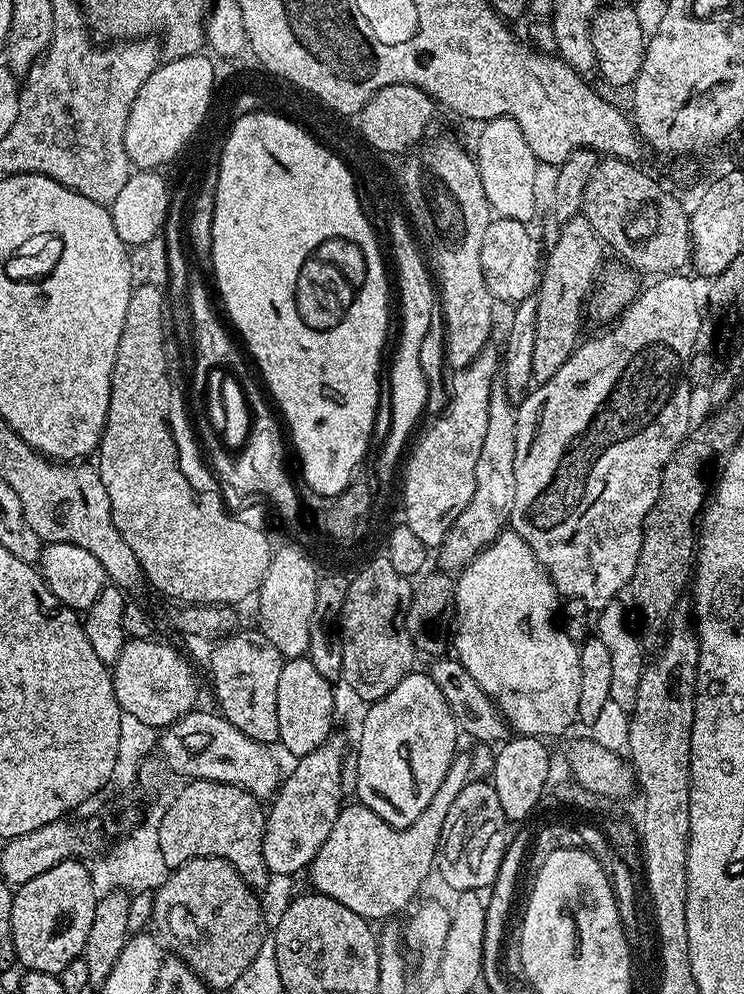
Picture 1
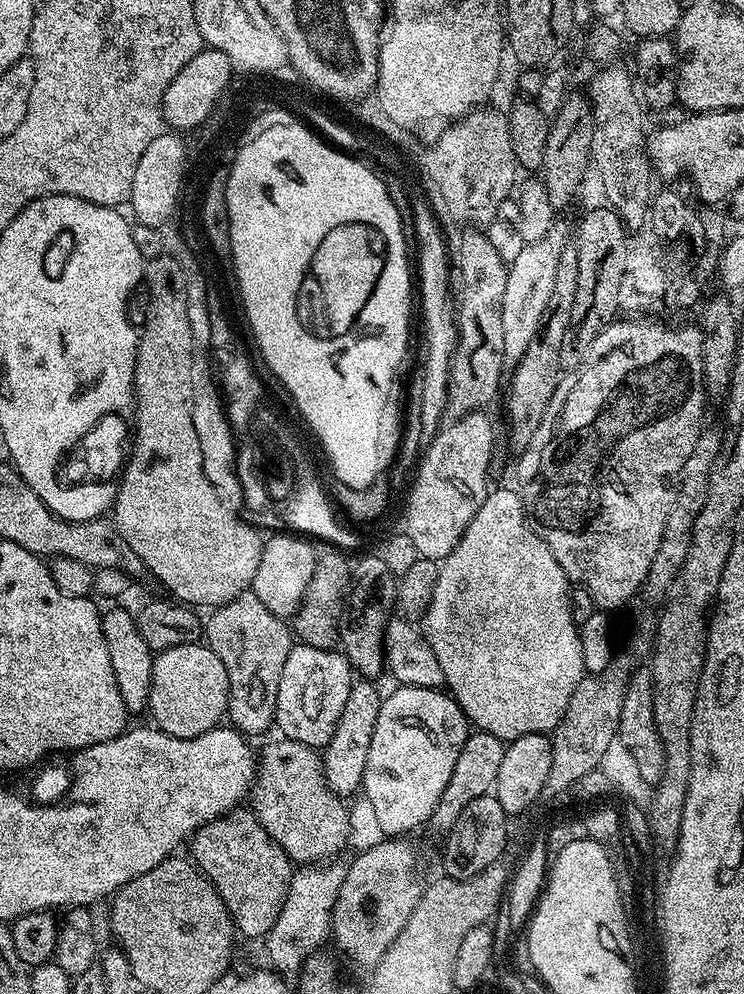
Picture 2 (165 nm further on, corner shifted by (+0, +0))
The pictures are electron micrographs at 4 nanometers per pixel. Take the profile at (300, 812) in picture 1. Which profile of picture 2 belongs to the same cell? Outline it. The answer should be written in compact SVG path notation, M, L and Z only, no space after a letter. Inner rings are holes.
M360 678L353 683L346 706L342 706L342 718L338 718L334 738L330 738L327 748L322 752L324 779L328 789L341 798L348 798L351 792L359 793L364 782L366 754L370 754L370 738L374 734L374 722L378 722L382 699L382 692L372 684L375 683L368 678Z

